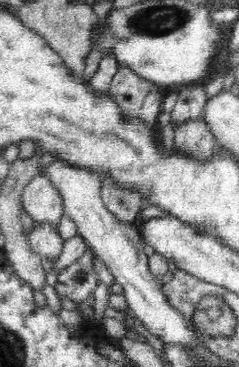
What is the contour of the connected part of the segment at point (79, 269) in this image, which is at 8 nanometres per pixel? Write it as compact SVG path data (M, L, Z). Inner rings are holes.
M87 247L76 263L62 269L58 273L58 283L55 287L59 298L66 297L76 304L89 302L99 283L95 267L95 260L98 259L96 252Z

